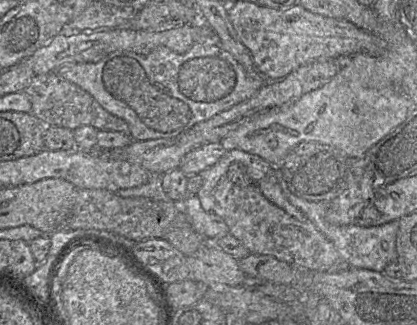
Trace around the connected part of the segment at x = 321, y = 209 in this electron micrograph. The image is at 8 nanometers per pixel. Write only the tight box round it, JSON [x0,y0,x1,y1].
[277,171,399,272]

